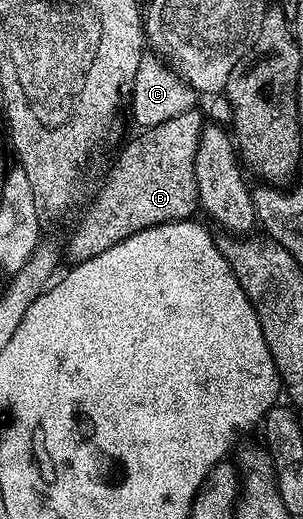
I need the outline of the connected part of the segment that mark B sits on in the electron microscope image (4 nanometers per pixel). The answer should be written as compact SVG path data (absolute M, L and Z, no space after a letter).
M193 109L186 113L178 113L178 117L170 117L170 121L162 121L162 125L154 125L153 127L143 128L124 148L120 151L120 156L112 163L112 169L108 176L104 179L104 184L100 187L100 192L92 199L92 204L85 211L84 216L80 219L80 224L76 227L76 232L68 239L68 255L66 251L66 259L69 264L75 265L82 261L90 261L90 257L98 257L98 253L106 253L106 249L110 249L114 245L118 245L122 241L126 241L126 237L134 237L134 233L138 233L142 229L150 229L154 225L162 225L163 223L173 223L179 219L191 219L197 214L198 200L200 194L196 188L196 178L194 177L195 153L198 152L200 132L206 124L203 114L199 115L199 110Z

